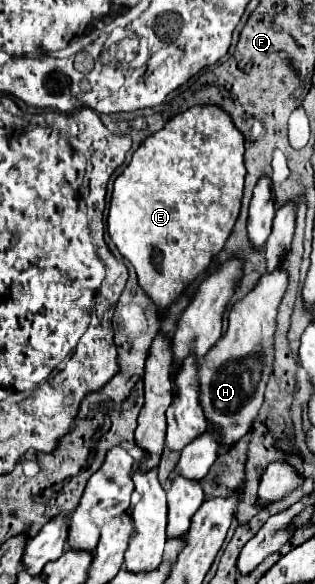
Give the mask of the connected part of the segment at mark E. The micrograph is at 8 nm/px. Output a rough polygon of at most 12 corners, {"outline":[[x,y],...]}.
{"outline":[[219,105],[149,135],[109,237],[167,311],[239,217],[245,137]]}

